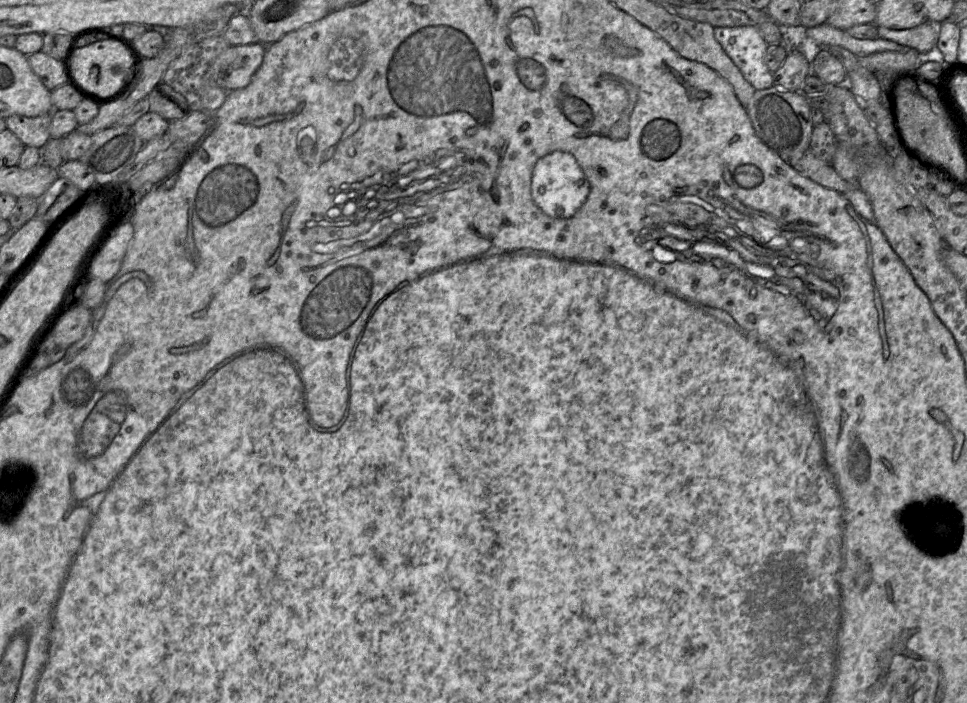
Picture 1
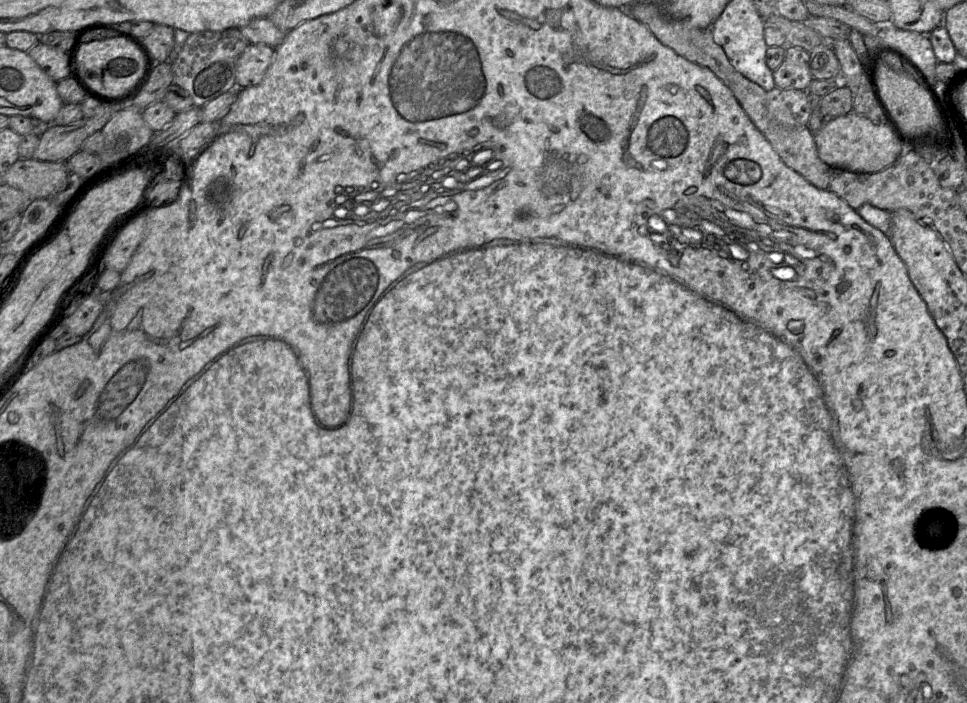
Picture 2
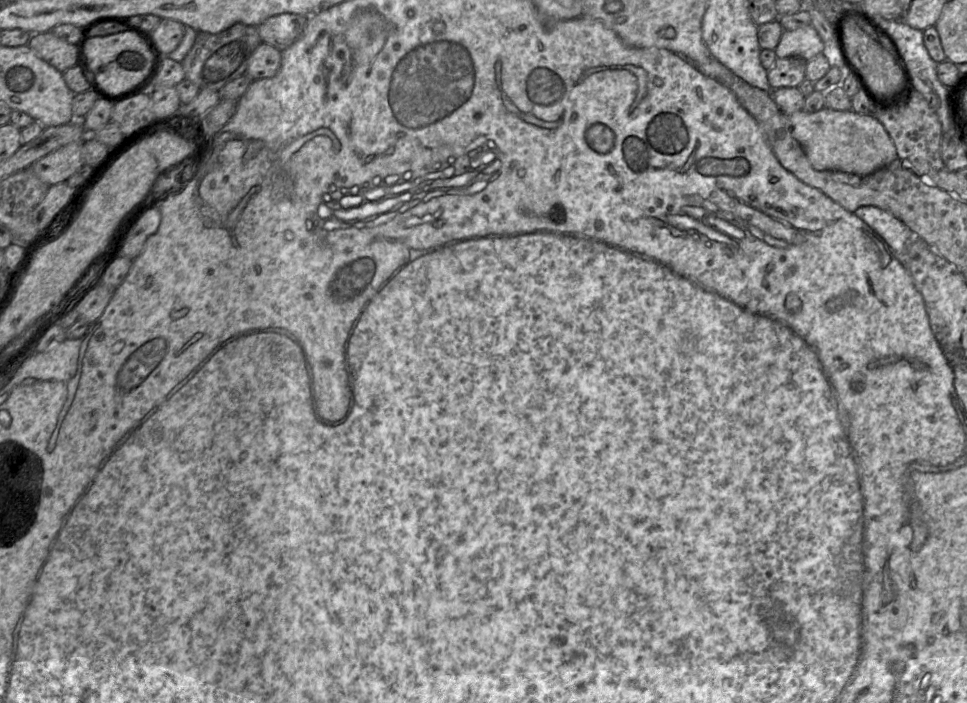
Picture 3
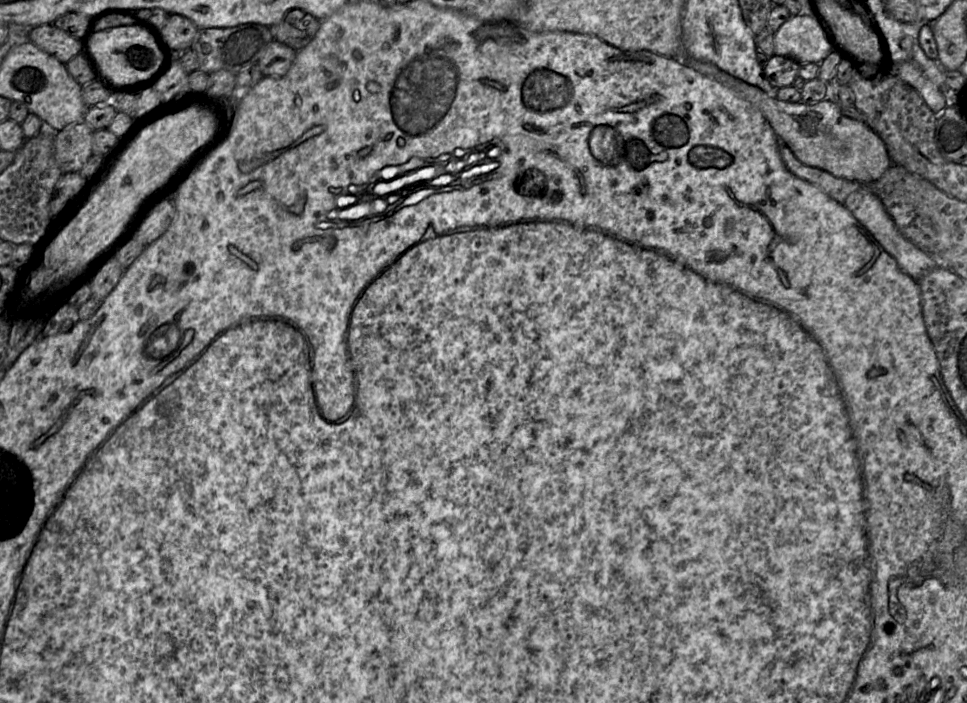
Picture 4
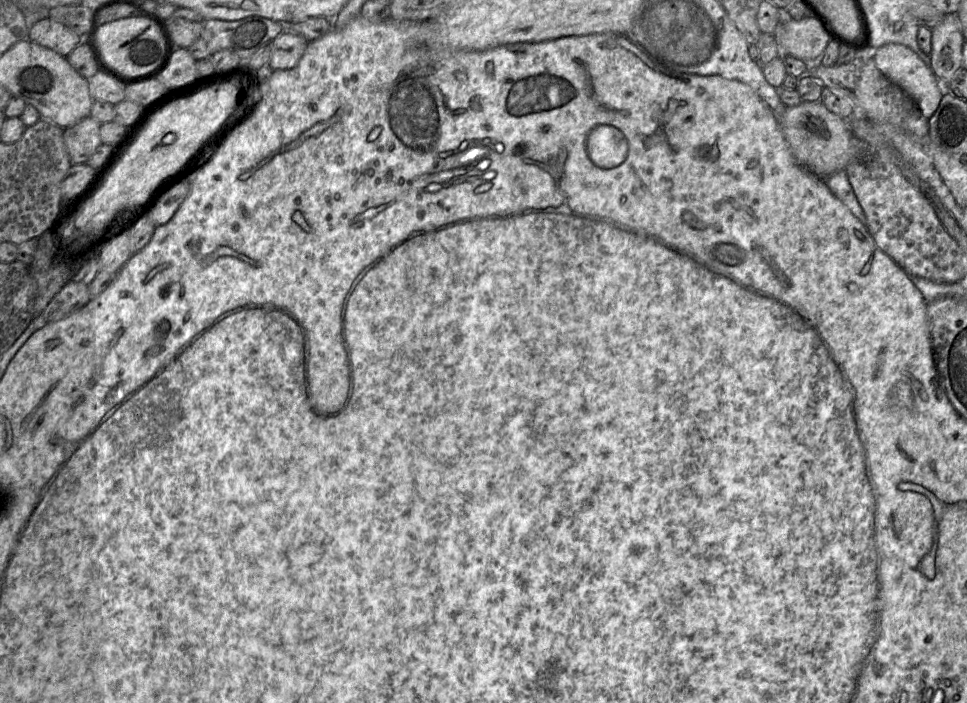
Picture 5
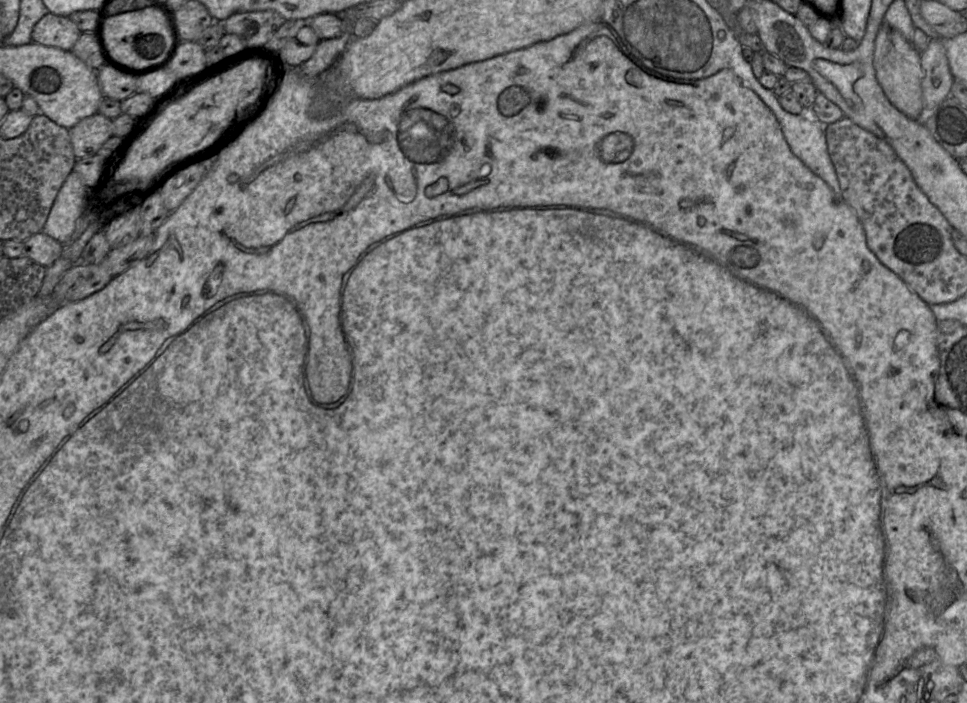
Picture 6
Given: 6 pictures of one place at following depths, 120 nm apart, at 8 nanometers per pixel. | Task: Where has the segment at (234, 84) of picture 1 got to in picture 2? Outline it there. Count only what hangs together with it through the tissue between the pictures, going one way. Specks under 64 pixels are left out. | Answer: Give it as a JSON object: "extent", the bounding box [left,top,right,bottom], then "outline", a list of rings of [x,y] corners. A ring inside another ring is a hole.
{"extent":[235,44,274,88],"outline":[[[248,44],[236,62],[235,82],[238,88],[259,84],[272,62],[274,48],[266,44]]]}

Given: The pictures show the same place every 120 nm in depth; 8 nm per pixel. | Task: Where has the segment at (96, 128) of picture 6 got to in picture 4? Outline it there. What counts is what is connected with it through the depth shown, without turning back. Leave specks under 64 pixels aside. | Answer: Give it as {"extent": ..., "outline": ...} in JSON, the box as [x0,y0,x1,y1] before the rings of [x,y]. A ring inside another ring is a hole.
{"extent":[54,120,93,173],"outline":[[[81,120],[54,134],[54,156],[62,173],[79,172],[82,169],[92,155],[93,132]]]}

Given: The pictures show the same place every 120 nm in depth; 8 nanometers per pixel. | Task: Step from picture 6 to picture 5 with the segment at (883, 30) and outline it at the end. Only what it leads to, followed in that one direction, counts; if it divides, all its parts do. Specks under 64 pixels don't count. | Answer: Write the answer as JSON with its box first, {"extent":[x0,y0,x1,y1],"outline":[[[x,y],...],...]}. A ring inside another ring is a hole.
{"extent":[874,43,944,119],"outline":[[[888,43],[874,50],[874,62],[887,79],[902,88],[915,101],[926,119],[931,118],[944,95],[944,87],[931,68],[914,51],[901,44]]]}

